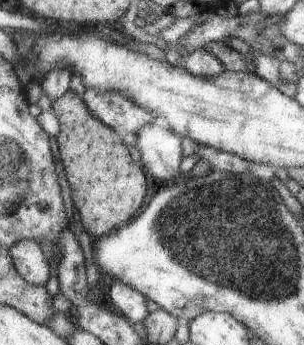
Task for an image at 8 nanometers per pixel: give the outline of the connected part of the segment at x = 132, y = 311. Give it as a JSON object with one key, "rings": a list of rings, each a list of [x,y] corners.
{"rings":[[[112,280],[109,286],[109,298],[113,306],[132,323],[142,322],[148,316],[147,300],[140,292],[125,282]]]}

